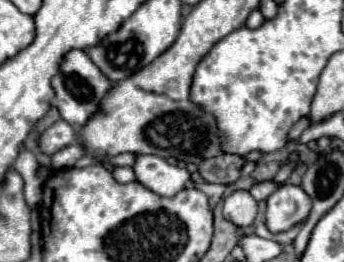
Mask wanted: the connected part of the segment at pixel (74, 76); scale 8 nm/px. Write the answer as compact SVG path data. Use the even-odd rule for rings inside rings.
M73 49L65 55L59 75L53 77L53 89L55 89L53 105L59 109L61 117L67 123L83 127L99 111L99 105L101 105L103 97L109 93L109 87L113 87L113 83L109 83L109 79L105 79L105 75L101 75L101 71L97 71L97 65L89 59L89 55L85 51Z

